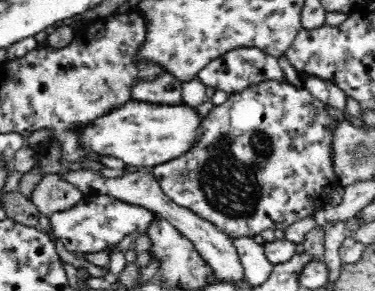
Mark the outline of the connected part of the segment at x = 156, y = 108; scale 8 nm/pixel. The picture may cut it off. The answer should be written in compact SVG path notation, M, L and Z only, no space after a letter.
M129 100L127 104L111 110L107 116L97 118L92 126L83 130L84 144L101 154L120 158L128 166L154 168L191 153L203 136L203 116L187 104L152 103Z

